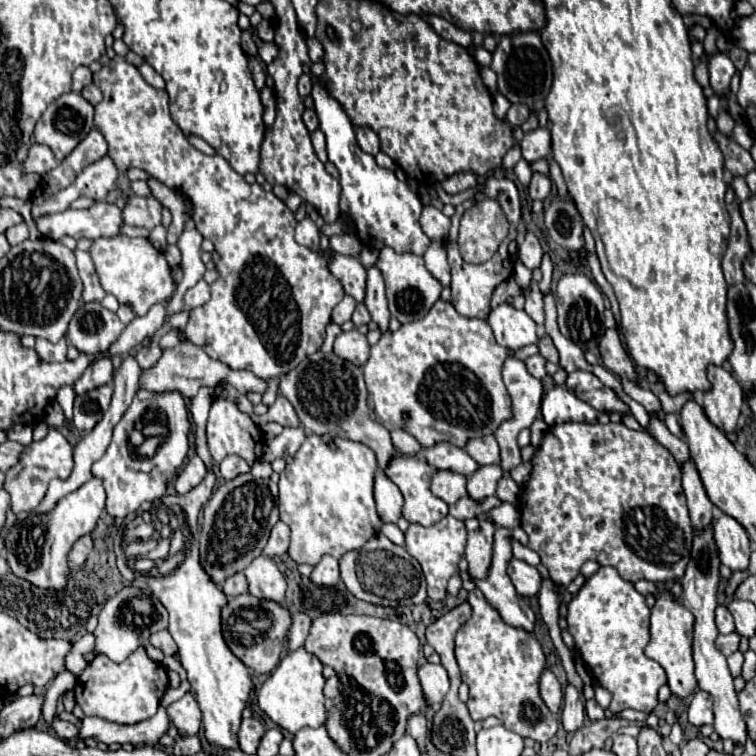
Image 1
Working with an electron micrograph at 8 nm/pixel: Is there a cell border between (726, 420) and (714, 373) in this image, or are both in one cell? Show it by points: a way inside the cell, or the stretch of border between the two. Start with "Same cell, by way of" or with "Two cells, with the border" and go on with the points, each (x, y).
Same cell, by way of (720, 395)

